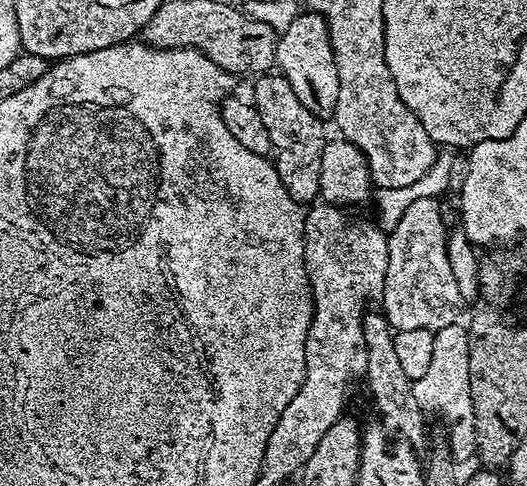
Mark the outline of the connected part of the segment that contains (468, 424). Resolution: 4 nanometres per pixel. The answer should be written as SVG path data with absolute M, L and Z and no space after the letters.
M461 321L447 324L434 332L432 359L428 372L413 381L414 396L427 413L440 416L448 426L446 433L453 457L460 462L472 457L476 451L473 399L470 395L470 356L467 325Z

